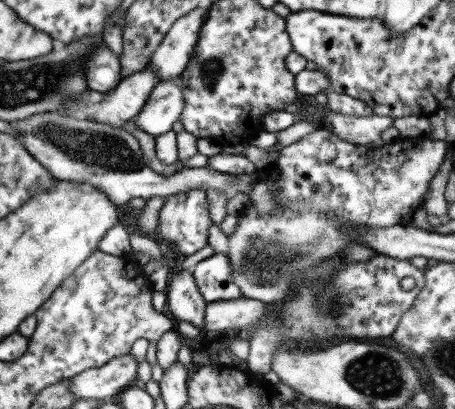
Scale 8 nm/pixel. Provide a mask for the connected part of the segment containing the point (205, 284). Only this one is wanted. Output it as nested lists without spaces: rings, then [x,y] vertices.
[[[214,253],[211,257],[199,261],[192,269],[192,275],[207,304],[243,297],[241,290],[233,282],[231,262],[226,254]]]

